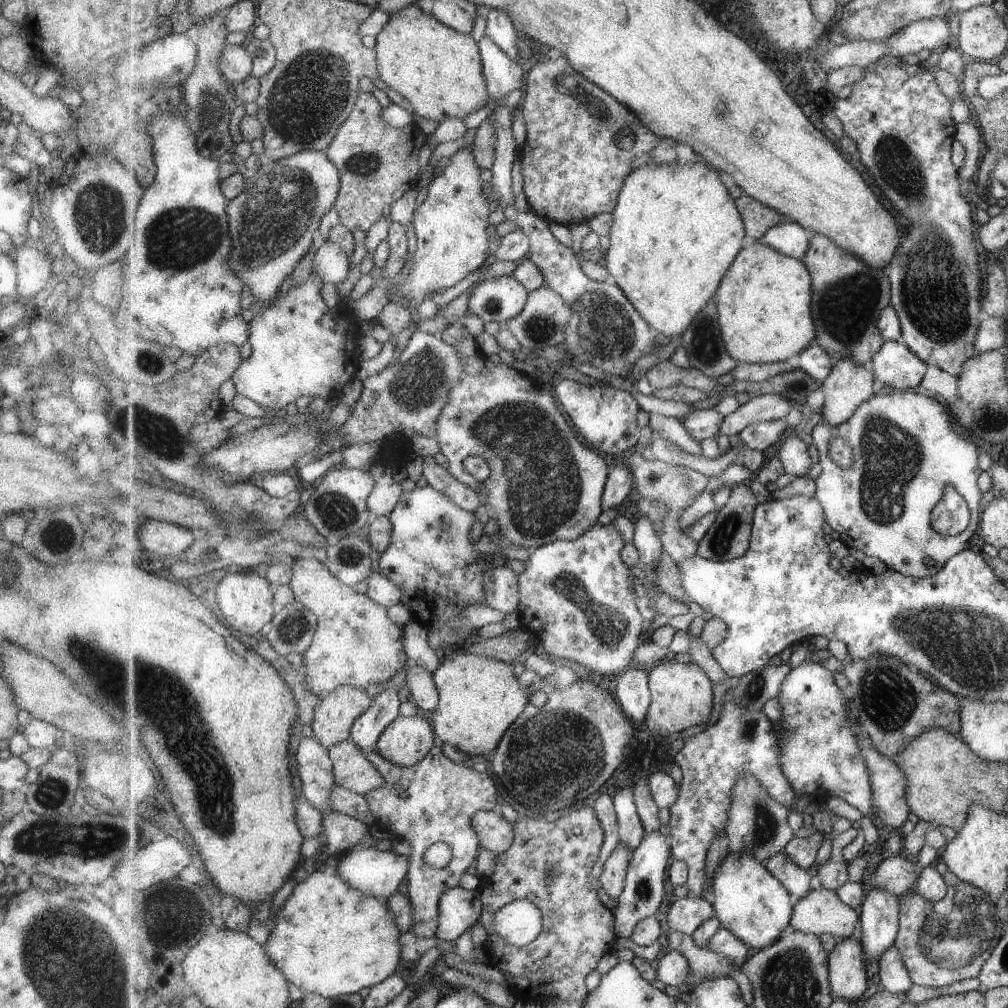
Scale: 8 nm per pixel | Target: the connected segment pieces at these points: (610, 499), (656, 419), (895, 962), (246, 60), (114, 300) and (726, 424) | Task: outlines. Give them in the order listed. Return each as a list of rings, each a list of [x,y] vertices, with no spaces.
[[[621,464],[611,469],[602,496],[603,510],[617,509],[633,488],[635,488],[634,476],[629,466]]]
[[[649,413],[649,426],[659,433],[663,439],[681,448],[685,457],[689,455],[701,456],[701,452],[703,452],[701,444],[698,440],[689,436],[685,426],[676,417]]]
[[[893,945],[880,956],[878,976],[885,989],[893,994],[906,995],[914,985],[910,972],[903,962],[900,948]]]
[[[227,45],[220,58],[224,78],[233,84],[252,75],[254,60],[249,51],[240,45]]]
[[[119,260],[99,268],[93,276],[91,296],[97,304],[107,308],[117,308],[121,300],[121,266]]]
[[[777,393],[753,397],[725,417],[719,435],[734,439],[751,423],[784,419],[796,405],[799,406],[785,395]]]

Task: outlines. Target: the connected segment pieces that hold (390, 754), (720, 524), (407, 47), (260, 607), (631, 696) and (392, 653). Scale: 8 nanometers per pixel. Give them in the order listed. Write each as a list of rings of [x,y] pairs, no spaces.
[[[400,716],[382,732],[377,750],[391,762],[405,768],[418,765],[438,744],[434,727],[419,716]]]
[[[743,483],[728,492],[726,503],[719,510],[715,524],[709,529],[705,538],[698,543],[698,556],[712,561],[732,561],[745,556],[750,549],[752,530],[754,528],[754,512],[759,502],[749,484]]]
[[[409,5],[391,14],[387,26],[375,37],[379,78],[397,91],[422,117],[435,119],[438,124],[447,117],[469,116],[471,112],[487,106],[487,81],[484,77],[482,51],[473,36],[445,26],[433,13],[424,12],[417,5]]]
[[[227,574],[217,590],[219,608],[223,610],[227,626],[243,638],[261,633],[261,628],[273,621],[277,613],[273,602],[274,591],[275,587],[270,580],[261,575]]]
[[[630,667],[611,685],[613,694],[623,707],[623,712],[635,723],[635,728],[646,724],[648,710],[652,703],[650,673],[642,667]]]
[[[300,557],[292,564],[293,578],[290,587],[296,601],[318,615],[318,628],[313,644],[303,654],[303,670],[307,672],[308,691],[328,694],[342,686],[367,688],[379,682],[389,683],[409,662],[404,639],[404,627],[399,628],[387,616],[387,607],[377,604],[367,593],[355,592],[329,572],[327,562],[312,557]]]

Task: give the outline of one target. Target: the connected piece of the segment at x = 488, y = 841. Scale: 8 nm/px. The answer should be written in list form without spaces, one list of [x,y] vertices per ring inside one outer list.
[[[498,810],[482,811],[474,818],[480,848],[489,849],[497,856],[506,853],[514,845],[514,824],[504,818]]]

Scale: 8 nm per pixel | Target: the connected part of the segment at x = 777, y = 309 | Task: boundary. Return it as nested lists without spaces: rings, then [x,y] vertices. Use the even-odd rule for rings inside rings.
[[[761,241],[747,242],[716,293],[722,337],[728,353],[739,363],[781,363],[801,354],[818,338],[812,306],[812,274],[802,259],[792,258]]]

